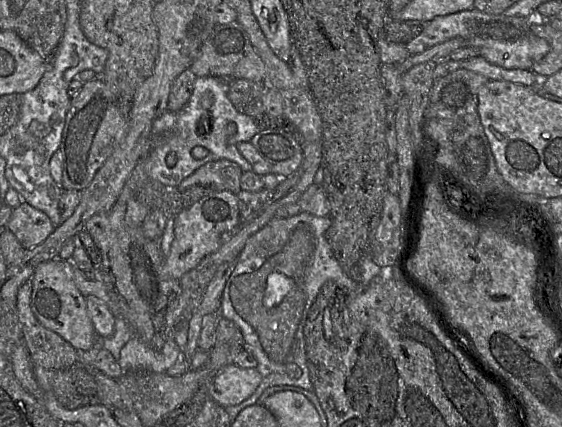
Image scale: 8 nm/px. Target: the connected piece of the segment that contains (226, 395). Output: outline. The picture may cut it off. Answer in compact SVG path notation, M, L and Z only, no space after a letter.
M230 364L208 382L208 395L222 407L238 405L255 392L261 381L256 368Z

